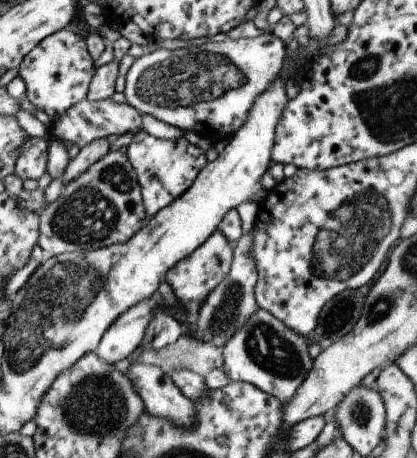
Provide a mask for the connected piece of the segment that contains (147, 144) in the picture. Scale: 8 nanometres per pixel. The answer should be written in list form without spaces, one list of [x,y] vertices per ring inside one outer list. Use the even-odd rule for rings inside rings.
[[[142,129],[134,133],[127,145],[128,162],[135,174],[141,194],[144,223],[158,214],[164,207],[172,204],[174,199],[182,196],[192,185],[198,173],[207,165],[205,153],[198,147],[190,145],[182,136],[175,141],[156,139]]]

